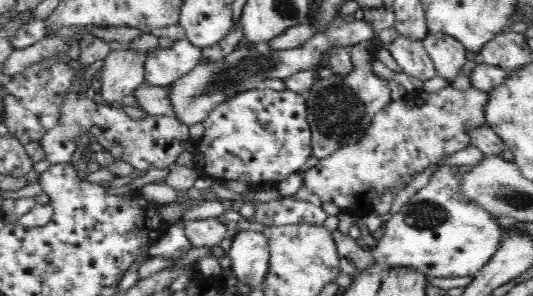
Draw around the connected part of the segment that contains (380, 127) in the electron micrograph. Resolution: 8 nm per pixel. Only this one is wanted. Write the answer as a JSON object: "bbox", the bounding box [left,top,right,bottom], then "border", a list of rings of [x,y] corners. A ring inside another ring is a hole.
{"bbox":[304,85,490,218],"border":[[[452,85],[434,92],[420,90],[413,95],[403,96],[399,101],[392,101],[385,109],[374,115],[373,122],[366,128],[360,142],[343,146],[328,158],[322,158],[314,168],[304,169],[304,184],[311,193],[320,197],[322,203],[334,203],[342,213],[360,218],[373,210],[372,201],[391,192],[394,196],[410,184],[416,175],[436,167],[454,153],[471,146],[473,128],[487,125],[486,102],[490,93],[474,88],[456,89]]]}

